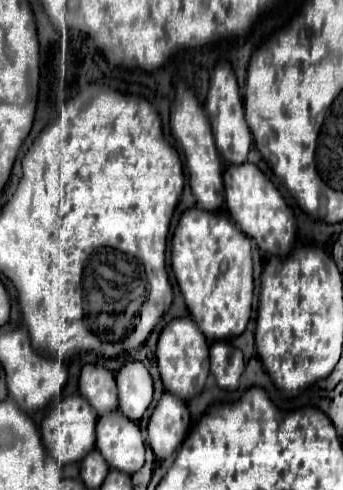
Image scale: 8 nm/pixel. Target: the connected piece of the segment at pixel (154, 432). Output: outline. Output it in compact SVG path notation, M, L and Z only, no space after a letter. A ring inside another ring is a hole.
M163 392L147 424L149 446L153 448L157 460L171 456L179 448L189 430L189 424L191 418L187 404L179 396Z

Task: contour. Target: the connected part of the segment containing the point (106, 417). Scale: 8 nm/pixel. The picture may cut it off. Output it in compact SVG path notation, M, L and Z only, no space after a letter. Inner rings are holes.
M119 410L105 412L97 422L97 448L107 460L111 468L119 468L121 472L137 472L145 462L145 446L135 420L129 420Z

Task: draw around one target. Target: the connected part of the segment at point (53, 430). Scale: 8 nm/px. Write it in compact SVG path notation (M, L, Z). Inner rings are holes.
M71 394L67 398L63 398L59 404L55 404L41 422L41 438L43 438L43 444L49 452L49 456L57 464L79 462L91 448L95 448L97 418L99 418L99 414L79 394Z

